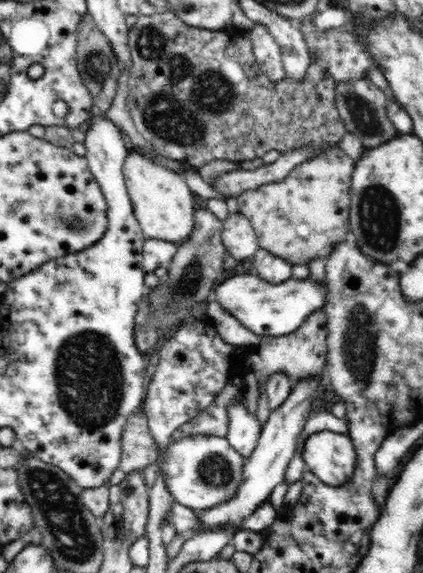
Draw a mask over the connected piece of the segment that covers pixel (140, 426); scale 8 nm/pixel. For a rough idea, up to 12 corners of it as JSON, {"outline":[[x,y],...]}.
{"outline":[[143,412],[128,418],[109,486],[158,460]]}

